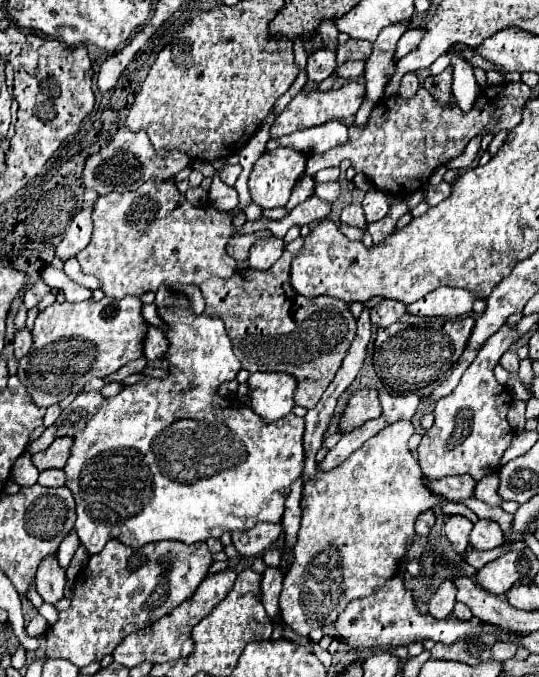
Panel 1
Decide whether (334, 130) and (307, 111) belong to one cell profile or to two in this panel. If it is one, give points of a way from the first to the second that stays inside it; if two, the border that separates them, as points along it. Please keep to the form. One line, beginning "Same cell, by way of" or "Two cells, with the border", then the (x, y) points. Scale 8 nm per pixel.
Two cells, with the border (271, 138), (277, 140), (285, 135), (295, 133), (295, 131), (303, 131), (303, 129), (322, 125), (334, 118), (347, 122)

